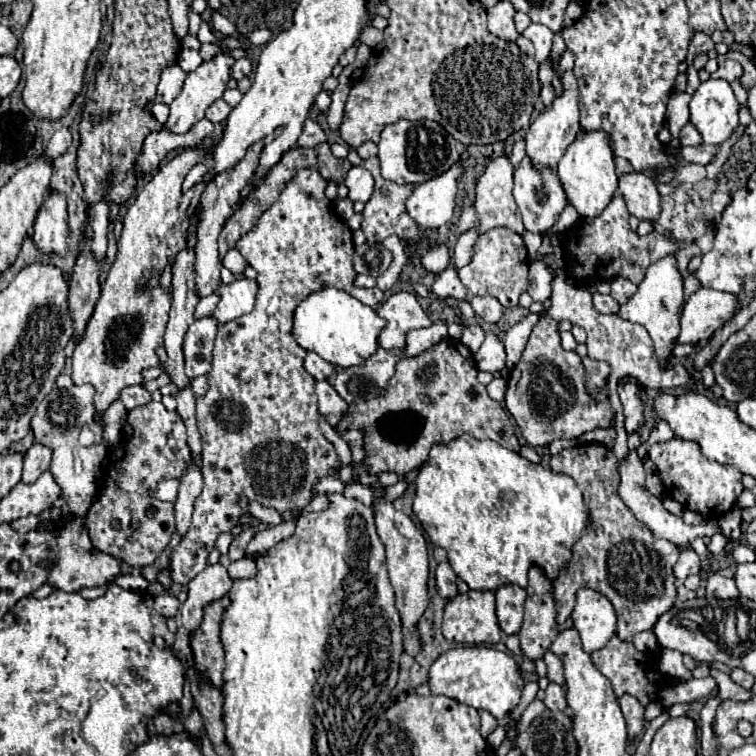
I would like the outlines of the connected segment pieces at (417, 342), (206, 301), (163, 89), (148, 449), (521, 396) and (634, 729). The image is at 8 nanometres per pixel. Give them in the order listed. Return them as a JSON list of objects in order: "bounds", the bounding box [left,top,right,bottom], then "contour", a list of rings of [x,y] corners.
[{"bounds":[406,319,448,357],"contour":[[[442,319],[434,321],[432,327],[428,329],[410,331],[406,337],[406,343],[408,343],[406,357],[416,357],[446,337],[448,337],[448,321],[442,321]]]},{"bounds":[196,293,218,319],"contour":[[[212,293],[212,295],[208,295],[208,297],[202,297],[200,299],[200,303],[196,305],[196,319],[198,317],[208,317],[208,315],[212,315],[212,311],[216,309],[216,305],[218,305],[218,295],[216,293]]]},{"bounds":[154,63,186,105],"contour":[[[176,63],[164,67],[164,71],[160,75],[160,85],[158,85],[158,93],[156,93],[154,103],[170,105],[172,99],[176,99],[176,95],[180,93],[184,79],[186,79],[186,73]]]},{"bounds":[86,401,190,567],"contour":[[[150,401],[146,405],[134,407],[126,411],[126,423],[132,427],[132,435],[120,439],[120,443],[112,449],[108,449],[106,465],[104,465],[104,477],[102,485],[96,493],[96,499],[92,507],[86,513],[86,531],[92,539],[92,543],[120,561],[128,563],[130,567],[146,567],[152,565],[160,553],[166,549],[172,533],[174,533],[174,503],[166,503],[156,499],[152,493],[156,491],[156,485],[160,479],[180,479],[188,471],[188,461],[190,461],[190,447],[186,443],[186,427],[182,417],[176,411],[166,411],[162,403]]]},{"bounds":[506,317,612,447],"contour":[[[540,317],[540,321],[534,325],[532,335],[526,343],[526,349],[522,353],[522,361],[514,365],[508,377],[508,387],[506,387],[506,407],[516,419],[524,439],[528,441],[530,447],[538,445],[548,445],[554,439],[576,439],[582,433],[594,431],[598,427],[608,427],[612,421],[612,407],[610,401],[596,401],[588,391],[584,393],[586,387],[586,375],[584,375],[584,365],[582,359],[574,351],[564,351],[560,345],[560,331],[558,331],[558,321],[552,317]]]},{"bounds":[620,695,644,739],"contour":[[[622,695],[620,707],[628,725],[628,737],[634,739],[644,729],[644,705],[632,695]]]}]

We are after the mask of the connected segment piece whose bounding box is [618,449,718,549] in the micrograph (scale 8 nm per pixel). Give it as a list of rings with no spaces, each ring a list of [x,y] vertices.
[[[636,449],[630,451],[630,455],[626,457],[626,461],[620,463],[618,471],[620,471],[620,477],[622,477],[620,489],[618,489],[622,501],[624,501],[626,507],[634,513],[634,517],[636,517],[638,521],[642,521],[642,523],[654,533],[654,537],[666,539],[666,541],[674,543],[678,549],[692,549],[692,541],[694,541],[696,537],[700,537],[700,535],[714,535],[714,533],[718,531],[718,523],[714,523],[714,521],[708,521],[708,523],[702,523],[702,525],[686,525],[686,523],[682,521],[682,517],[676,517],[676,515],[668,513],[658,497],[654,497],[652,493],[650,493],[650,497],[648,497],[648,489],[646,489],[646,483],[644,483],[646,473],[644,473],[642,461],[640,461],[638,455],[636,455]]]

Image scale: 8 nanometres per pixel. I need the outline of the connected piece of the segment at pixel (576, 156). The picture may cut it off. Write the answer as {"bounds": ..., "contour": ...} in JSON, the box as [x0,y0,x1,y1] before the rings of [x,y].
{"bounds":[558,131,618,217],"contour":[[[594,131],[584,133],[582,139],[576,139],[558,163],[558,179],[568,197],[568,203],[576,207],[580,217],[598,217],[602,209],[612,201],[618,189],[618,177],[614,173],[614,155],[608,145],[606,133]]]}

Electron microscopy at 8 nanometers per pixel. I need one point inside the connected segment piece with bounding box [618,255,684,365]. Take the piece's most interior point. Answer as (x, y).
(656, 305)

